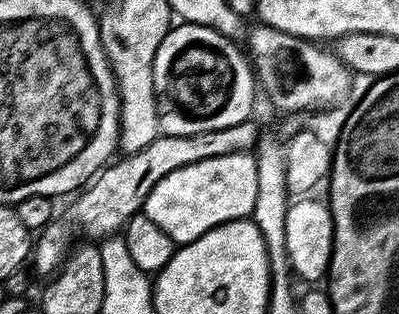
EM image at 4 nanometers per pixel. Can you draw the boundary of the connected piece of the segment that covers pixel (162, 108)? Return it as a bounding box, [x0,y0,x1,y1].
[154,22,258,136]

